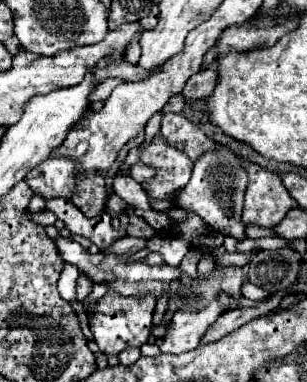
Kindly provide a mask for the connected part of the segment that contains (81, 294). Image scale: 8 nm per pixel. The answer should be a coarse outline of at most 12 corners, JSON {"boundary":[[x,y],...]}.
{"boundary":[[85,275],[77,279],[77,301],[85,301],[93,283]]}

